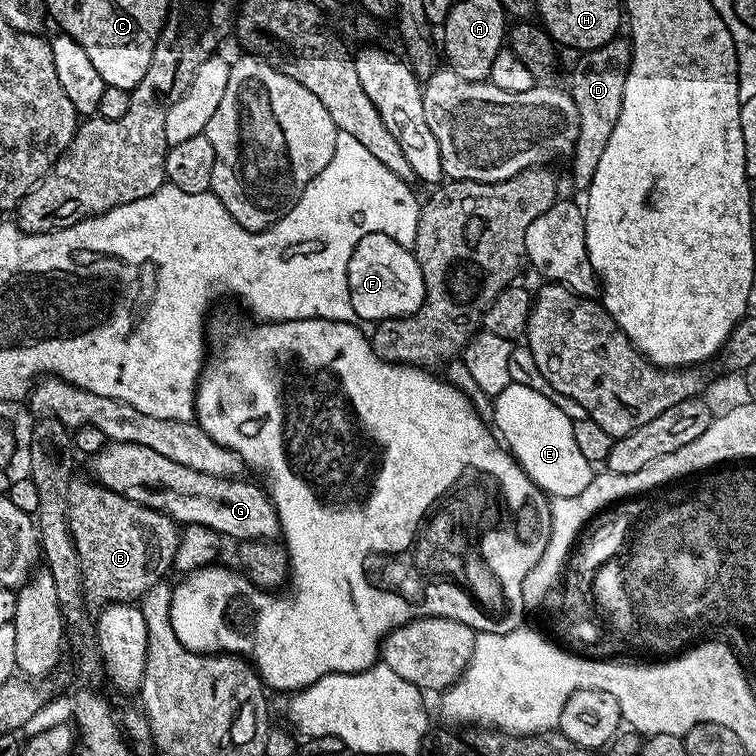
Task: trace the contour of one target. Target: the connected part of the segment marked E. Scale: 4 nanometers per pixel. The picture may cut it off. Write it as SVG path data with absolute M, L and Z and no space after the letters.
M511 383L506 386L506 390L491 397L490 404L492 404L490 424L495 435L520 464L521 470L540 487L541 492L561 500L562 498L574 498L574 494L582 494L582 490L590 486L594 475L594 465L578 451L578 445L574 443L574 422L566 418L562 410L558 410L558 406L552 401L548 392L539 392L530 386Z

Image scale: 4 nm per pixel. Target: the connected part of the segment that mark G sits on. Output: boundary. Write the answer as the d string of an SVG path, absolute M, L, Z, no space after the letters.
M108 442L104 448L90 456L88 468L91 479L97 484L106 486L106 490L114 490L114 494L122 494L130 498L130 502L138 502L138 506L146 506L155 512L164 512L181 525L197 524L214 530L221 537L233 536L233 541L254 540L257 538L276 538L280 536L280 519L271 497L265 489L250 484L245 478L229 478L202 474L202 470L190 470L190 466L181 466L171 461L164 454L157 454L146 446L138 446L134 442Z

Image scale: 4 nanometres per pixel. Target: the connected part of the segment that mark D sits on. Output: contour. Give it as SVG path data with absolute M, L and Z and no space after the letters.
M617 38L583 53L579 59L572 72L570 85L572 101L578 110L578 134L570 153L570 161L572 184L584 190L594 178L594 170L598 170L598 158L602 158L602 150L606 150L606 142L610 142L614 122L618 122L618 114L622 110L622 94L632 61L632 45L627 39Z

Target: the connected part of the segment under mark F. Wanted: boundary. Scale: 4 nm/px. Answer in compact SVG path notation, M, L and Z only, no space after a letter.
M371 232L366 234L354 246L354 254L350 254L348 267L348 293L350 306L354 306L357 317L362 321L398 320L402 316L412 316L424 305L424 279L422 270L416 261L416 253L411 247L396 241L395 235L387 232Z

